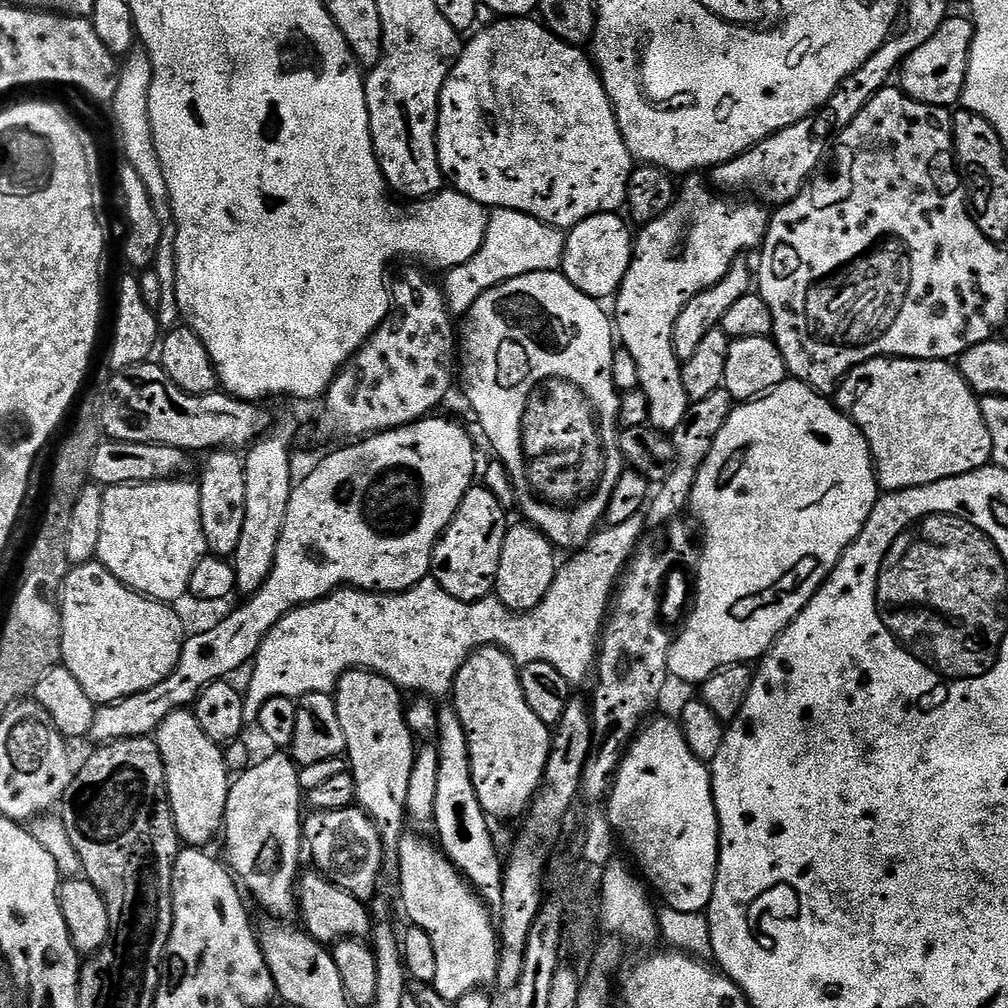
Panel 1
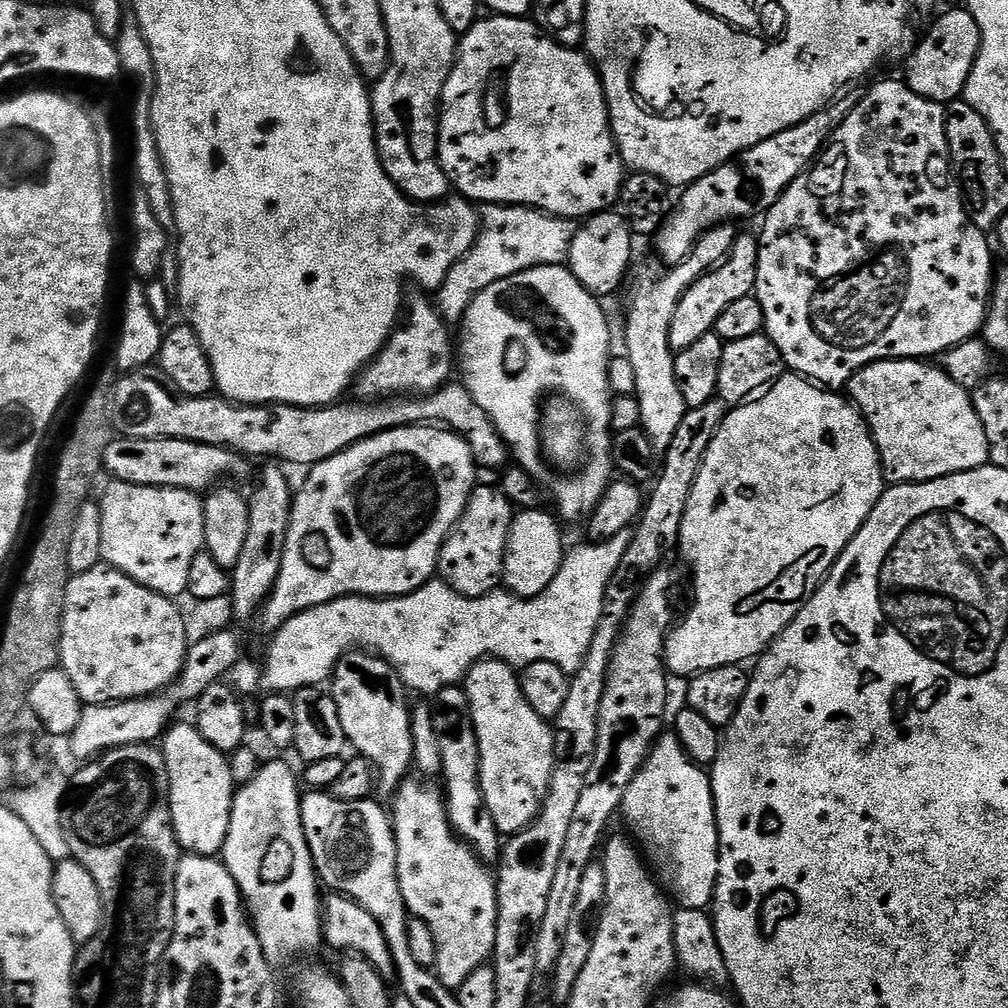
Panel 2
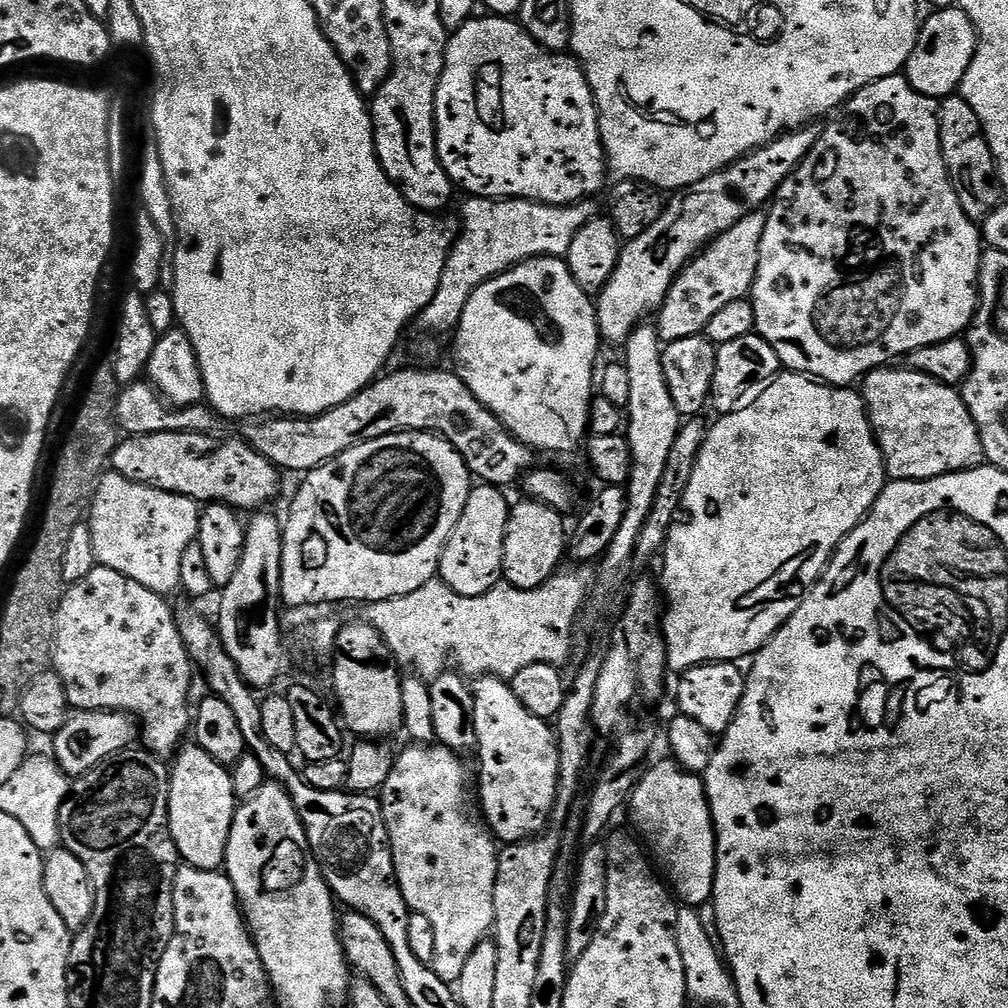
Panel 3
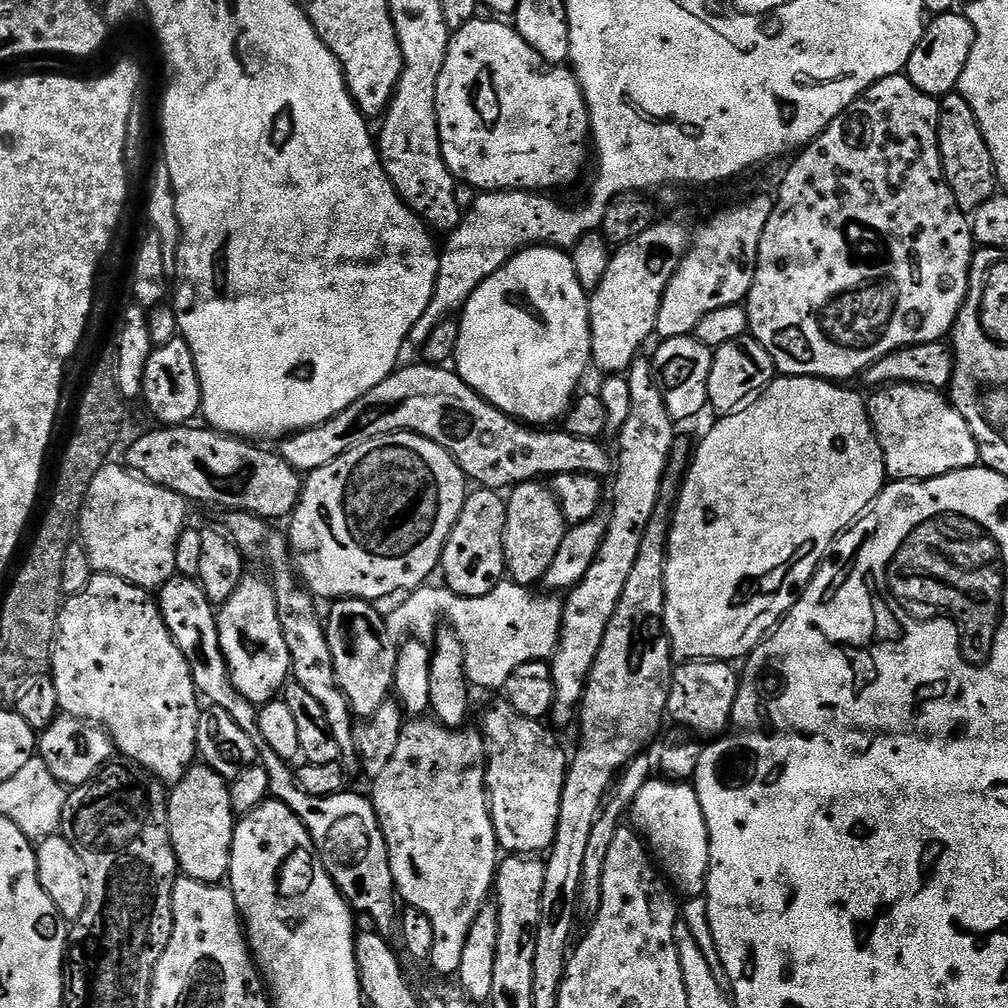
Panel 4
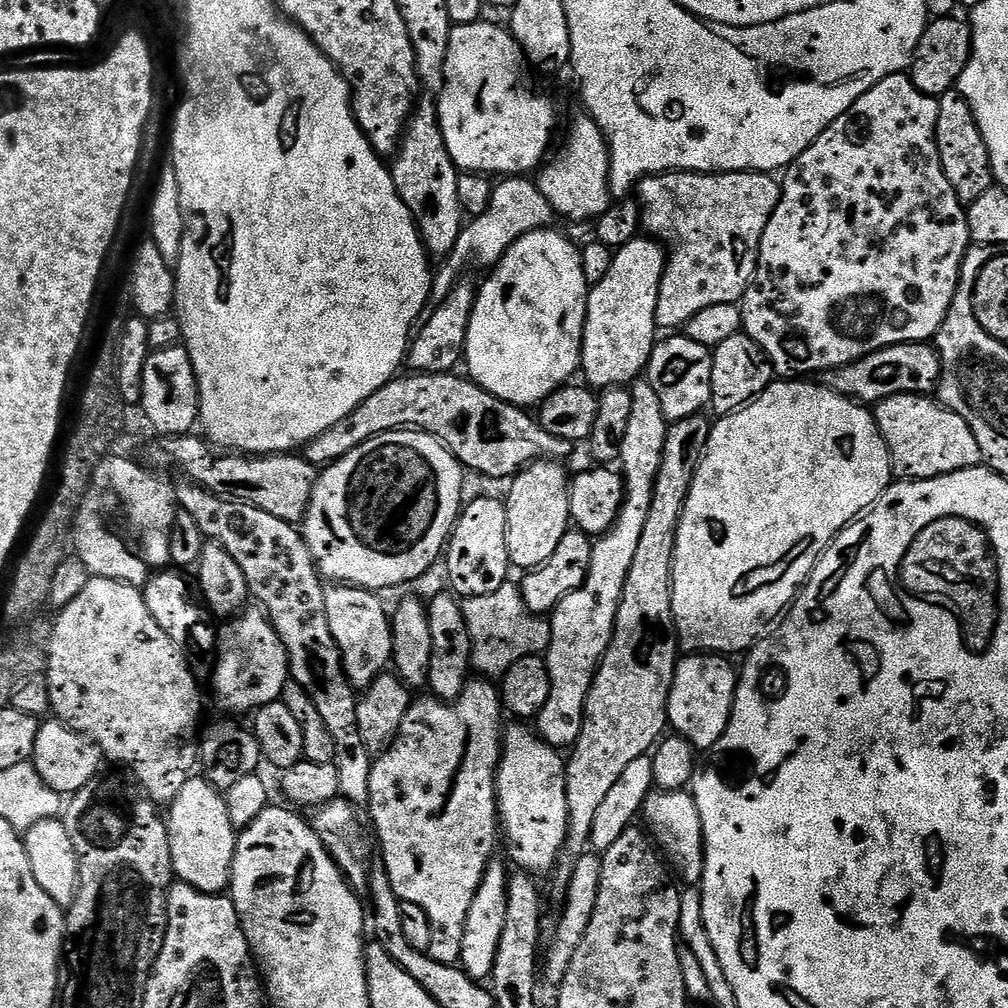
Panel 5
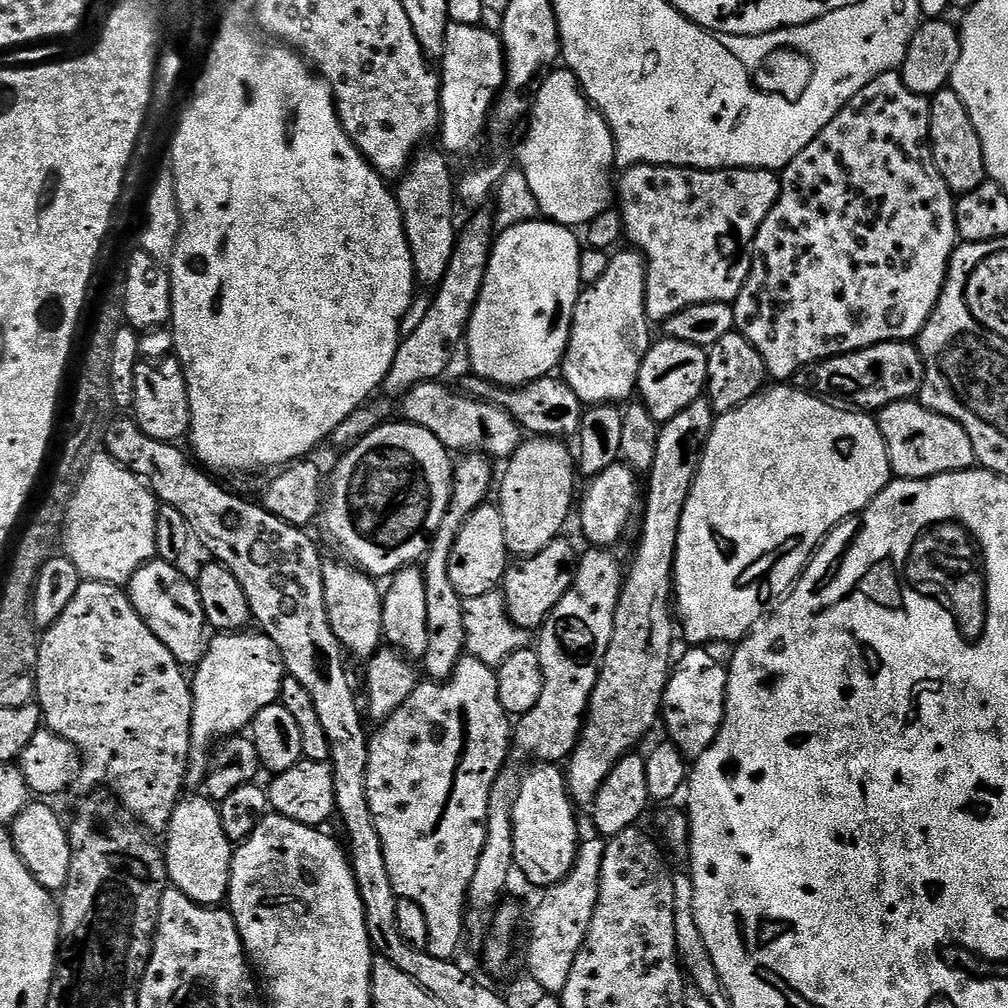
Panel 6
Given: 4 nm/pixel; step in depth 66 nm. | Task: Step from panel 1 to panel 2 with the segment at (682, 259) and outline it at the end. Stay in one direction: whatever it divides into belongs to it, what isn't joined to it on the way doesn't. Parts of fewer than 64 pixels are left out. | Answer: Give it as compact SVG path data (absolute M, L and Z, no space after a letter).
M735 227L711 228L692 248L692 255L680 264L664 270L668 272L661 276L644 280L632 288L632 297L628 300L628 321L624 324L624 344L628 347L625 349L630 358L630 366L634 366L635 398L640 407L640 427L644 429L653 453L662 454L670 446L686 411L682 390L678 390L678 378L674 374L676 357L670 346L670 318L674 318L674 310L685 290L699 276L712 271L727 257L738 235L737 229L732 228Z

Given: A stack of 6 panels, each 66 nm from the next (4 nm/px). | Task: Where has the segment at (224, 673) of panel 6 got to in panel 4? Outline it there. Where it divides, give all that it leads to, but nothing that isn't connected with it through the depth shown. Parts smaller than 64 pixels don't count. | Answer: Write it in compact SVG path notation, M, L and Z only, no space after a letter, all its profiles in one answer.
M245 575L238 590L234 590L234 594L230 594L230 598L219 605L216 618L220 649L224 655L224 661L228 663L228 673L232 684L238 690L238 694L242 694L248 701L257 706L263 706L268 701L277 699L281 695L284 685L289 683L292 671L292 659L290 658L290 650L286 646L282 622L278 618L274 590L271 583L263 575L261 576Z

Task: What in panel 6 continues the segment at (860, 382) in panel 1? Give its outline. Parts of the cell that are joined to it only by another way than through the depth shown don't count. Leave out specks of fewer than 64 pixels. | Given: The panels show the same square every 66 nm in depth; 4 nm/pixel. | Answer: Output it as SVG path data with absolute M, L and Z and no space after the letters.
M915 399L899 400L879 409L880 433L886 442L893 477L902 480L925 480L947 472L966 472L976 464L970 434L958 422L922 407Z

